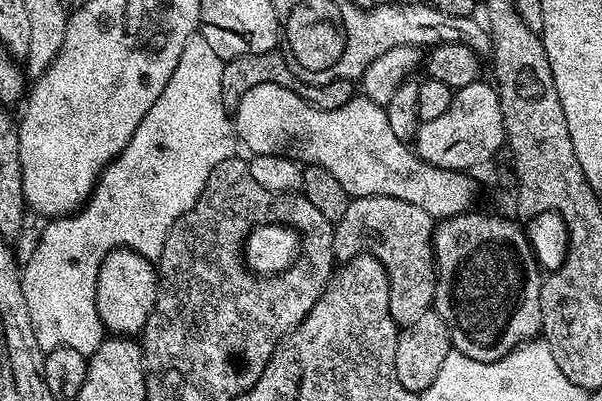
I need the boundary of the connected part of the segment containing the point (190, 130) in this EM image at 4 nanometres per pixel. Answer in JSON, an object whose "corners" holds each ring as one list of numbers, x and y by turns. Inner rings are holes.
{"corners":[[195,33,184,45,184,53,180,53,176,69,172,77,168,77,168,85,164,85,164,91,156,97,156,103,148,109,136,133,132,133,132,141,128,141,126,148,102,170,89,199,73,215,51,218,47,222,50,224,40,231,32,257,24,260,20,270,32,329,36,329,36,341,40,341,42,351,67,347,87,357,94,355,104,338,100,313,96,309,96,281,106,254,117,247,129,247,146,259,157,261,172,225,196,205,212,169,235,158,234,124,220,89,223,62,206,38]]}

